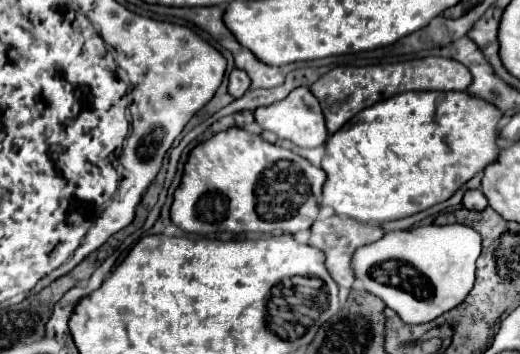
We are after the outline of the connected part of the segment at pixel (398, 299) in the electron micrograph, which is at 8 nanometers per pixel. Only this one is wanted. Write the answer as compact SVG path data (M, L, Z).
M447 224L447 226L419 226L409 230L387 232L377 242L361 246L355 250L351 268L355 278L363 284L363 290L379 296L405 324L425 324L441 314L459 306L467 294L475 286L475 262L481 254L481 236L463 224Z

